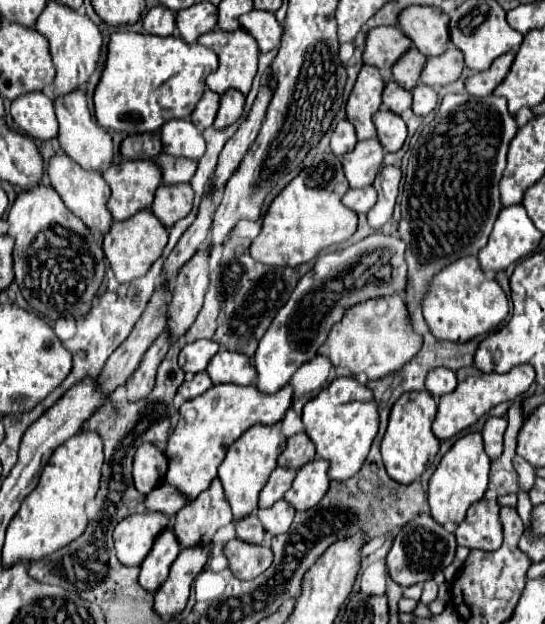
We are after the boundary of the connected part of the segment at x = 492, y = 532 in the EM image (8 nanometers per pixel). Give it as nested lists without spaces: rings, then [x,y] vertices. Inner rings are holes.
[[[480,499],[470,505],[466,519],[458,525],[458,545],[480,551],[496,551],[502,545],[502,525],[498,519],[498,503]]]

